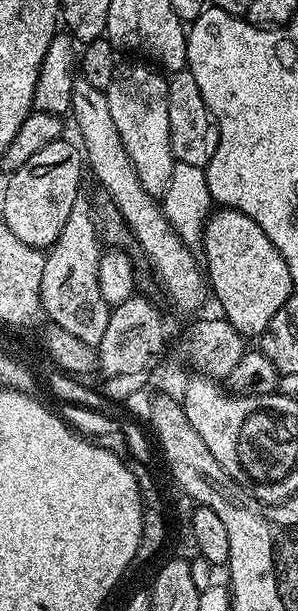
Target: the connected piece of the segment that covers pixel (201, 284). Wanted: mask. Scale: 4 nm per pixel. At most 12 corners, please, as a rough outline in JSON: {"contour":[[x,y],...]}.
{"contour":[[77,76],[70,117],[172,305],[209,300],[202,265],[126,155],[105,90]]}

